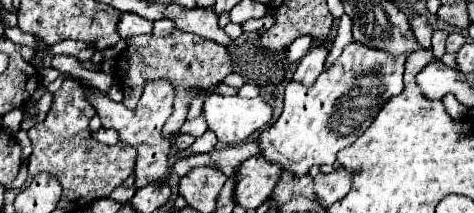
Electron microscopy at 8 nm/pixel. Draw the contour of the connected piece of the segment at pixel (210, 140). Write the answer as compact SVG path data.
M206 132L206 134L202 134L200 138L196 138L196 142L192 144L188 149L179 151L178 155L190 155L198 154L198 152L210 152L210 150L214 150L214 146L216 146L216 136L212 134L212 132Z

